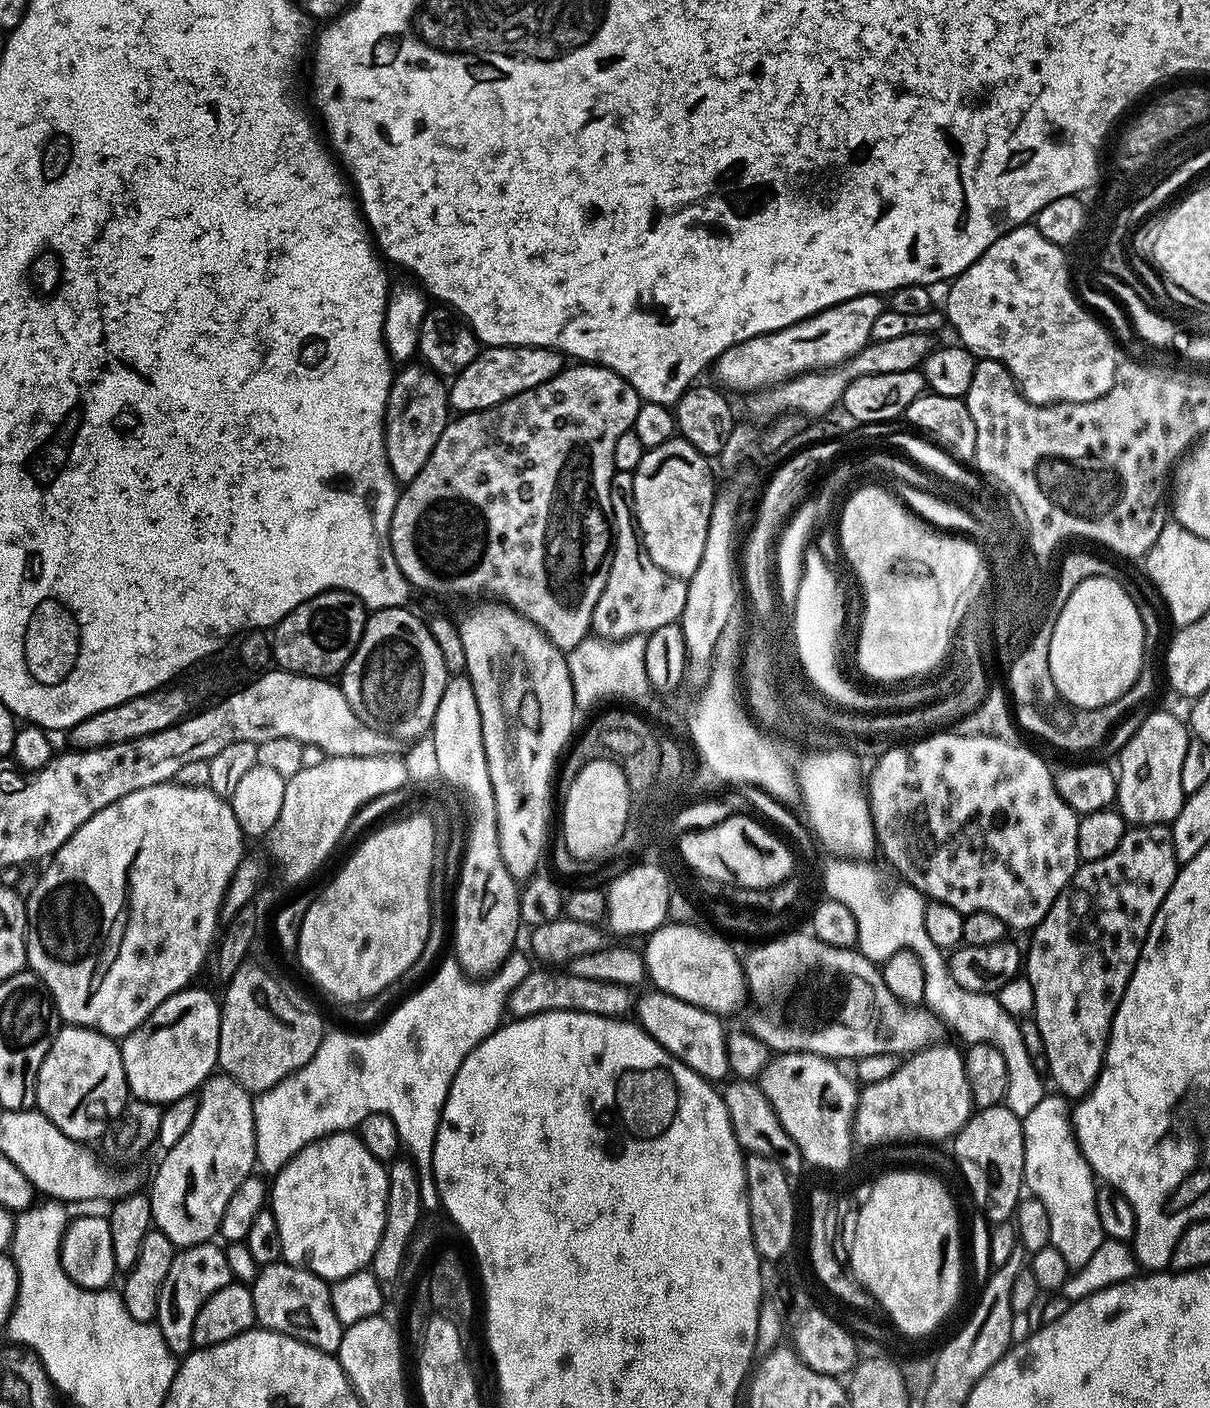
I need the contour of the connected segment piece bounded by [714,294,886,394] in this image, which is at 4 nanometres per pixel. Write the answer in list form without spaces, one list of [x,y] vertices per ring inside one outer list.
[[[876,294],[850,298],[782,330],[730,346],[730,350],[715,360],[715,383],[729,393],[751,394],[762,388],[773,388],[776,384],[807,372],[822,372],[825,368],[840,367],[872,340],[874,322],[878,314],[886,311],[885,301],[883,304],[880,300],[883,299]]]

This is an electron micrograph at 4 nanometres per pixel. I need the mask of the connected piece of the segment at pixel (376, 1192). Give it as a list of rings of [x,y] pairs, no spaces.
[[[355,1131],[335,1132],[307,1144],[270,1184],[270,1211],[278,1222],[282,1257],[333,1281],[371,1265],[386,1222],[388,1169],[362,1146]]]

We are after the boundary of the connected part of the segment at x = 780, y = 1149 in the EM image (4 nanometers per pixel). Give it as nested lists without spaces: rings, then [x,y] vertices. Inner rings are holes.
[[[732,1078],[723,1085],[722,1095],[726,1110],[730,1114],[732,1129],[745,1153],[770,1158],[789,1174],[795,1174],[802,1168],[800,1151],[794,1138],[790,1138],[782,1122],[778,1122],[778,1114],[774,1114],[774,1106],[770,1106],[766,1094],[762,1094],[759,1083]]]

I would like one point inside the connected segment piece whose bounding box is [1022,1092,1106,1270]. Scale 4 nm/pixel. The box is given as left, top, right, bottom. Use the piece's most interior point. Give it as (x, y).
(1055, 1171)

